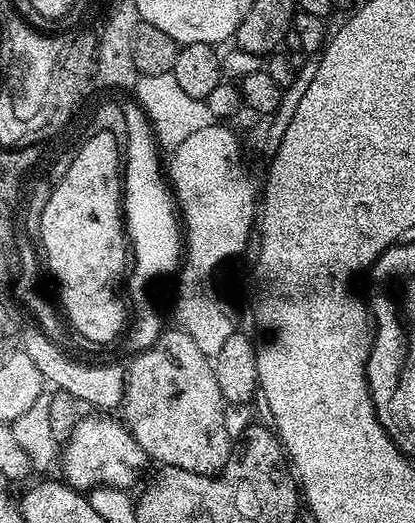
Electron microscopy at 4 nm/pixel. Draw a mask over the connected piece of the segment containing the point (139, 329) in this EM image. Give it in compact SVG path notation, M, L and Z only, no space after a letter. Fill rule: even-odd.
M130 100L122 105L127 122L127 134L123 139L123 217L128 241L131 243L131 273L129 278L129 294L133 297L131 310L137 313L137 319L132 319L127 330L129 346L133 352L151 348L159 340L163 332L161 314L149 295L149 285L156 278L178 269L183 261L183 226L179 221L179 210L175 199L167 185L163 173L163 162L157 159L158 143L155 141L154 130L150 119L136 100ZM133 270L133 275L132 274Z

